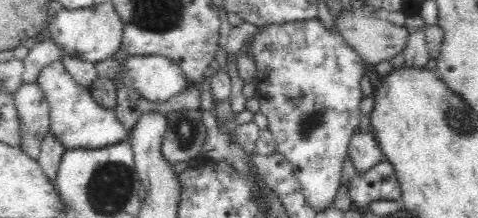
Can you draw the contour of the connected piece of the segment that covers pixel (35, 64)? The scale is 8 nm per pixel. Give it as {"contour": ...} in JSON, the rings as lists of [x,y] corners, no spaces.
{"contour":[[[51,37],[41,39],[23,60],[23,82],[37,82],[41,69],[55,61],[60,61],[63,54],[65,54],[65,50],[61,48],[59,42],[55,42],[55,39]]]}

